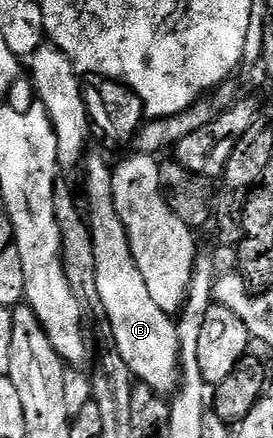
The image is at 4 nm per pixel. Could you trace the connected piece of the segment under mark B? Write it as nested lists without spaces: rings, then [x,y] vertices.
[[[89,154],[82,164],[83,171],[82,187],[88,196],[86,215],[92,228],[94,265],[98,268],[98,297],[102,297],[106,317],[110,317],[118,353],[122,353],[122,361],[126,361],[139,382],[161,393],[175,392],[180,386],[182,374],[176,319],[158,309],[156,302],[150,298],[150,289],[146,289],[142,269],[138,269],[130,249],[126,225],[122,225],[122,217],[118,217],[118,209],[114,205],[113,168],[110,163],[108,167],[106,160]]]

